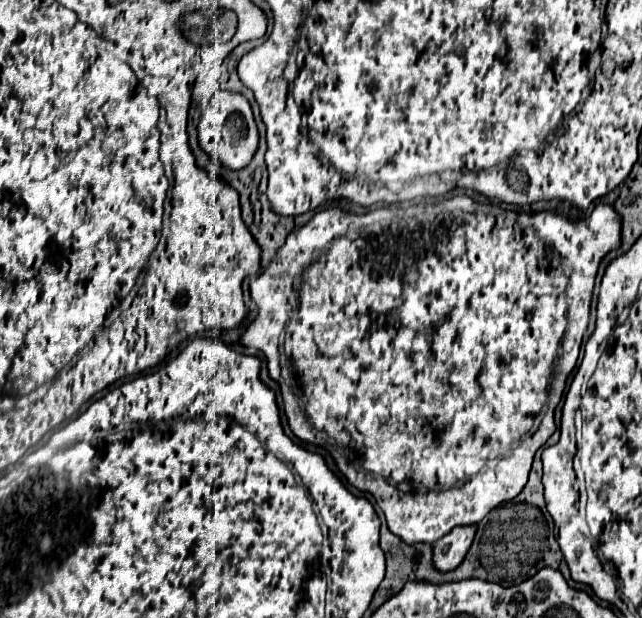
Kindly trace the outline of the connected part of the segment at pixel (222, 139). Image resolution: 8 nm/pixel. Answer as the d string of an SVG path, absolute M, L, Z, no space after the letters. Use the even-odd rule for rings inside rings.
M215 92L209 106L201 114L199 126L197 126L197 140L203 152L217 164L229 168L229 170L243 170L251 164L257 148L259 148L259 132L257 124L253 120L251 106L245 96L235 92Z

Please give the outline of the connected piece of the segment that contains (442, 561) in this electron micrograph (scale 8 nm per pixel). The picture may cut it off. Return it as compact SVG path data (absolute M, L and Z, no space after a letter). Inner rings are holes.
M459 526L457 530L451 530L451 534L447 534L445 538L439 538L433 544L433 566L439 572L455 570L463 562L473 536L475 526Z

